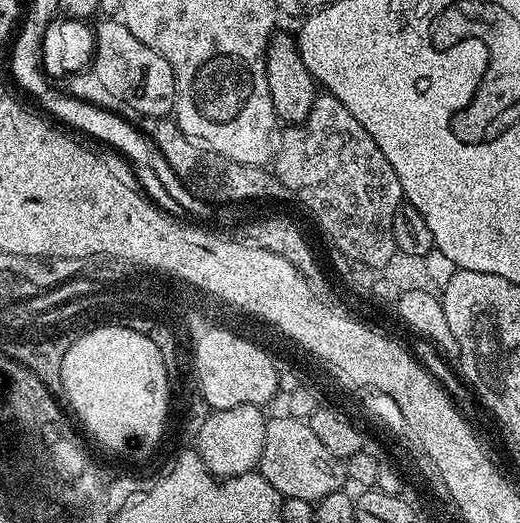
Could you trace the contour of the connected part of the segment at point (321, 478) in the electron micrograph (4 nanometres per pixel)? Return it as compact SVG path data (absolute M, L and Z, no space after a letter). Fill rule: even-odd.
M299 417L270 418L266 441L259 458L259 474L265 477L279 495L286 499L300 498L317 503L330 493L340 491L346 484L346 466L318 440L311 425Z

